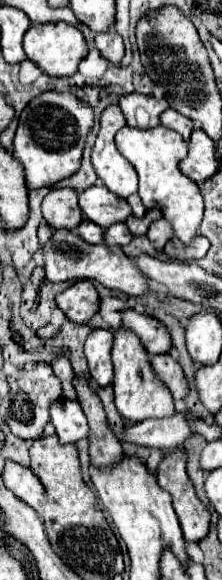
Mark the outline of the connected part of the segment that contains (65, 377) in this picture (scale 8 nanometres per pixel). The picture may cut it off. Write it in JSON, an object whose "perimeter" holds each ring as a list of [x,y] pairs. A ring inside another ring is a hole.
{"perimeter":[[[60,354],[56,356],[56,358],[52,358],[52,362],[50,362],[50,366],[52,366],[52,370],[54,370],[54,374],[60,378],[60,382],[62,382],[62,390],[64,390],[64,398],[68,398],[68,400],[76,400],[76,392],[74,392],[74,386],[72,386],[72,366],[70,366],[70,362],[68,362],[68,358],[62,358]]]}

